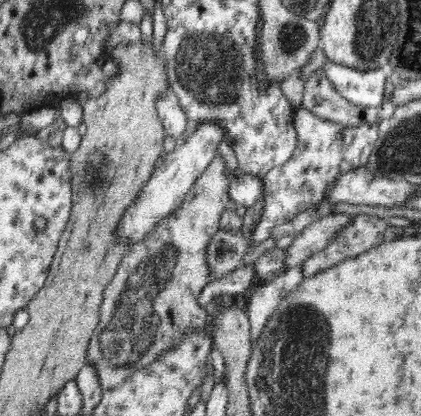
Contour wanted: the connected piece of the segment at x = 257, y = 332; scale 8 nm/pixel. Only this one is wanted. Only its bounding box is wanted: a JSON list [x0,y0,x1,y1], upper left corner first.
[246,267,304,344]

